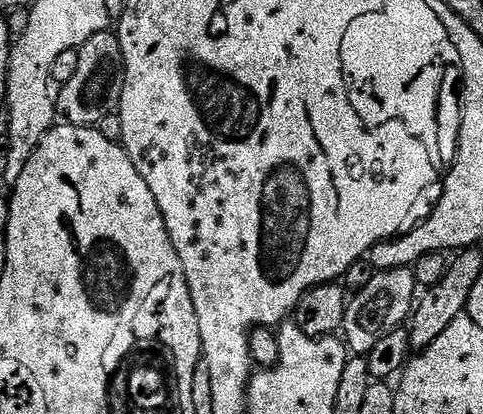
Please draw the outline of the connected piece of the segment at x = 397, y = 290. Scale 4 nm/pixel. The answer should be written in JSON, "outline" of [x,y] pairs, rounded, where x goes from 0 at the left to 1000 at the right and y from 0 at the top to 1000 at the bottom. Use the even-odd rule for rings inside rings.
{"outline":[[[805,647],[781,655],[762,691],[735,708],[718,732],[708,812],[731,857],[758,857],[778,826],[820,790],[830,790],[851,761],[865,715],[857,655],[847,647]]]}

